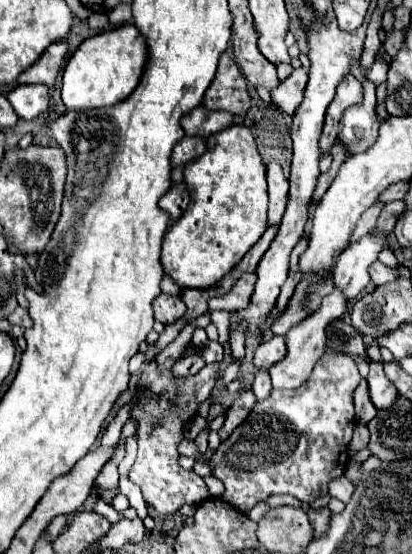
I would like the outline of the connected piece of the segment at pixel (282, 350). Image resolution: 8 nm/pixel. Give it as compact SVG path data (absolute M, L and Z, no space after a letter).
M272 337L272 341L258 345L256 355L254 355L254 365L256 367L272 367L274 363L282 361L286 357L286 339L284 337Z

